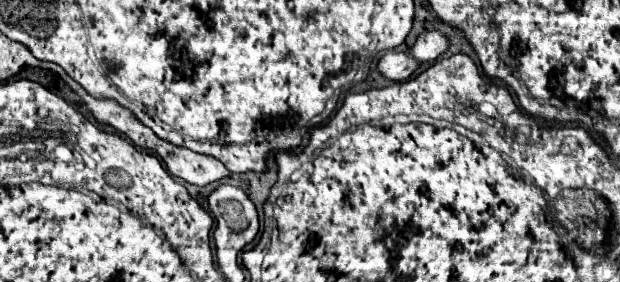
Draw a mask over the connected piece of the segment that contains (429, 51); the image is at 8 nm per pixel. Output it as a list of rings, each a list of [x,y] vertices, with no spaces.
[[[422,32],[412,48],[408,48],[408,54],[416,58],[418,62],[432,62],[436,60],[444,50],[448,48],[448,38],[440,32]]]

